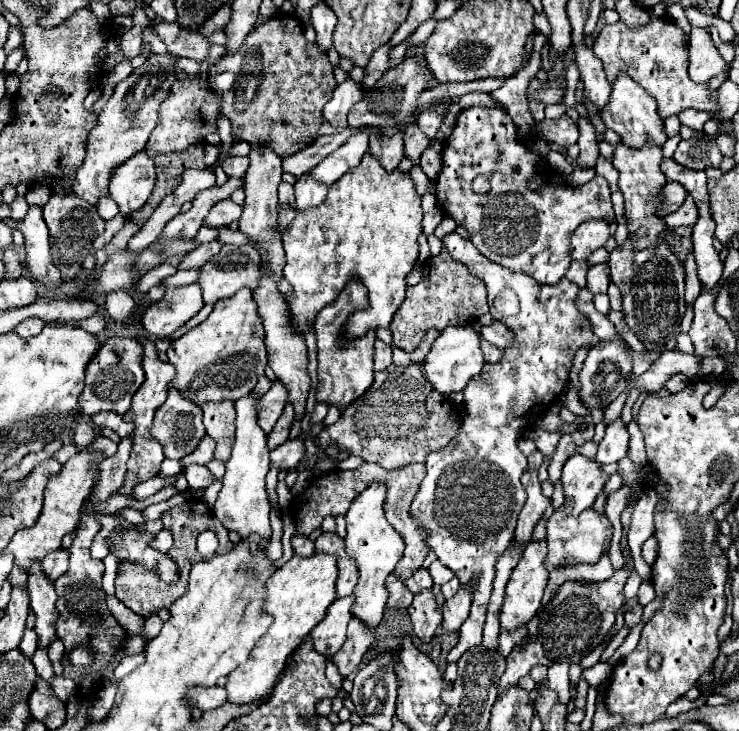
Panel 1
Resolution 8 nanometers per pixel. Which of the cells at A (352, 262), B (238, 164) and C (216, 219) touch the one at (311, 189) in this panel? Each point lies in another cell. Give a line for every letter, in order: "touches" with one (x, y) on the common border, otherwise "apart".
A: touches (316, 205)
B: apart
C: apart

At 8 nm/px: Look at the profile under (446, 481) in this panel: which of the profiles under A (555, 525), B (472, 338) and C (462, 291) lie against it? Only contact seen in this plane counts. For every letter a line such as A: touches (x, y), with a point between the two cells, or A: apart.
A: apart
B: touches (473, 377)
C: touches (471, 273)

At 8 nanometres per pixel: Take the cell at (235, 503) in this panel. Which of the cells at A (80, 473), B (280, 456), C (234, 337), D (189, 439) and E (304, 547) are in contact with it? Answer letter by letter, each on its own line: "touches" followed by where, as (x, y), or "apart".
A: apart
B: touches (269, 458)
C: touches (242, 397)
D: apart
E: apart

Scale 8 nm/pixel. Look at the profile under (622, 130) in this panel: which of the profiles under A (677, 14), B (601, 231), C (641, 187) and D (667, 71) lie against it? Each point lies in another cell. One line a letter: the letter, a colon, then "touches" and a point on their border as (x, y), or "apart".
A: apart
B: apart
C: touches (640, 147)
D: touches (643, 89)

